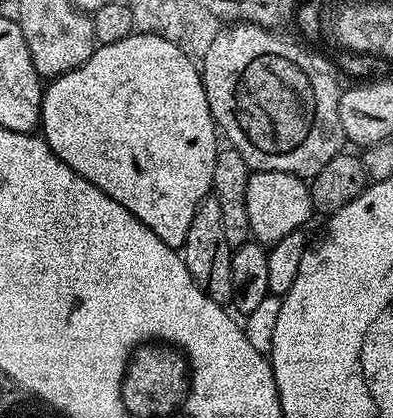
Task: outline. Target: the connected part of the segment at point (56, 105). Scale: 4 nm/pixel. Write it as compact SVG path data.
M132 32L120 43L108 43L107 45L98 45L94 54L80 68L68 71L64 75L53 78L45 86L42 94L42 119L40 122L41 136L48 143L51 151L64 162L72 171L76 171L88 183L100 187L104 195L116 199L120 207L132 211L144 227L148 227L168 247L181 250L183 243L188 239L188 227L192 227L192 215L196 215L196 207L205 197L211 196L212 193L212 171L216 167L216 155L220 148L220 133L214 123L214 116L208 107L208 99L204 91L202 74L199 66L185 53L187 51L181 44L169 41L168 38L162 38L158 34Z

